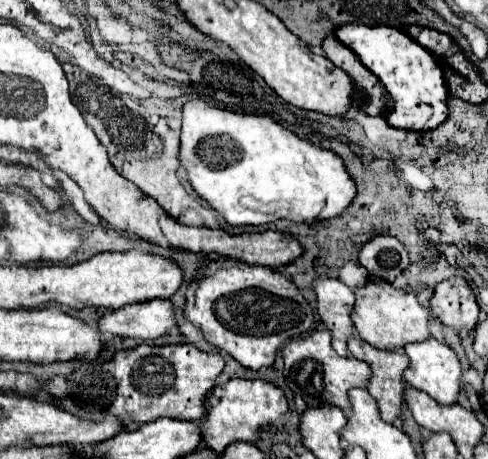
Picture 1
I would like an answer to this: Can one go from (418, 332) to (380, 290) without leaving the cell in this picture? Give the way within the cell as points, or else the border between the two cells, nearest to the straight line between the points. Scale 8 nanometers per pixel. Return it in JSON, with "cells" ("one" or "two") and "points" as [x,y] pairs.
{"cells":"one","points":[[396,315]]}

